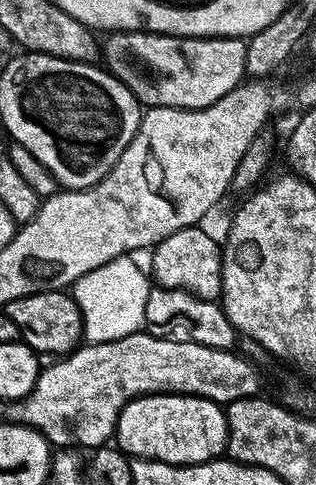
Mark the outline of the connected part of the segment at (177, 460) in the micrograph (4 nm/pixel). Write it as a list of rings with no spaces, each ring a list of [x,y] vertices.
[[[158,393],[147,397],[138,397],[131,401],[129,405],[124,406],[124,410],[120,412],[120,418],[116,421],[116,431],[114,441],[117,446],[129,458],[143,459],[146,461],[161,461],[162,463],[170,463],[171,465],[201,465],[207,461],[217,460],[227,450],[228,447],[228,418],[225,410],[221,408],[217,402],[208,401],[205,397],[185,397],[178,393]]]

